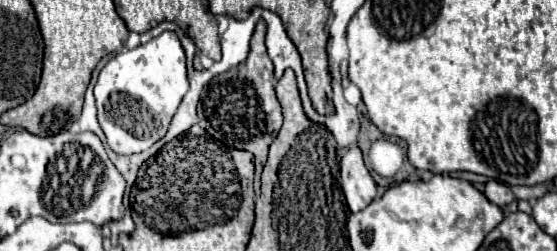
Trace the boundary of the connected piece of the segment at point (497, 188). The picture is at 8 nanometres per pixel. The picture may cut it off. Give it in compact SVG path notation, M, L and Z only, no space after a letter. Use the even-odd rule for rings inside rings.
M499 181L485 183L485 195L487 195L487 199L491 203L495 203L499 207L505 207L505 205L509 205L515 199L515 195L511 193L511 189L505 183L499 183Z

